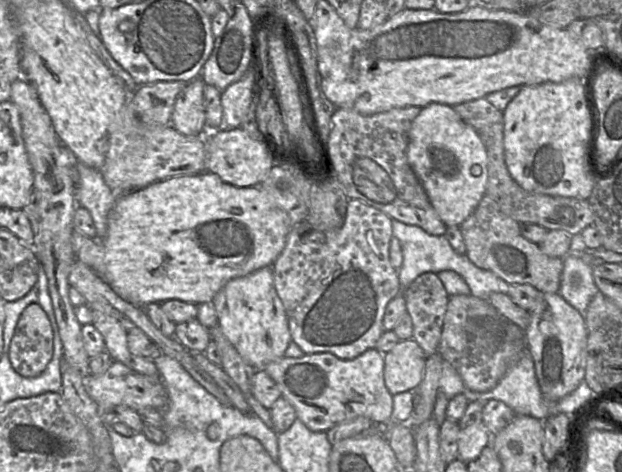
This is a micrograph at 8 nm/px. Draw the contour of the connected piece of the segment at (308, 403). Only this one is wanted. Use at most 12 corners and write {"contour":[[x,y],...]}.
{"contour":[[384,354],[282,358],[263,370],[314,432],[392,420]]}

